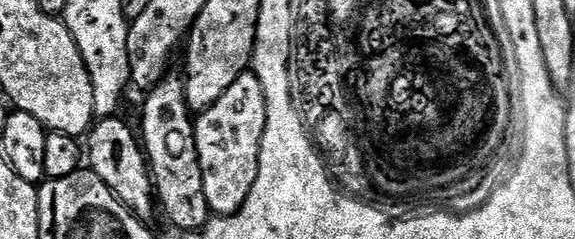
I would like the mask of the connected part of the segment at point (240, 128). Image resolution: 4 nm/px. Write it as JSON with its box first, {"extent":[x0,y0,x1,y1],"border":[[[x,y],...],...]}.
{"extent":[195,73,266,217],"border":[[[255,73],[238,75],[226,92],[204,113],[195,118],[198,162],[201,163],[203,190],[211,212],[217,217],[234,215],[244,206],[250,191],[254,191],[254,179],[258,179],[258,159],[262,151],[262,135],[266,131],[266,91]]]}

